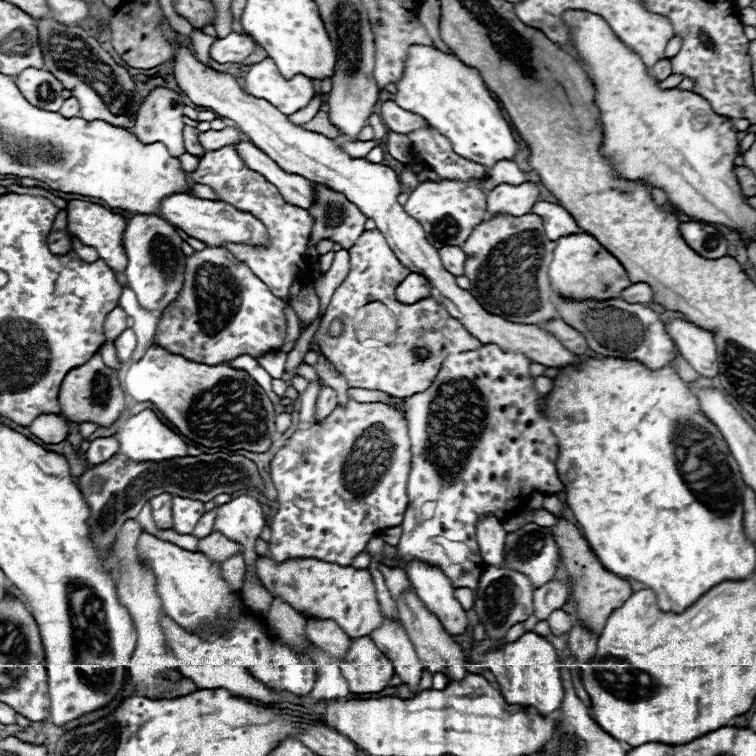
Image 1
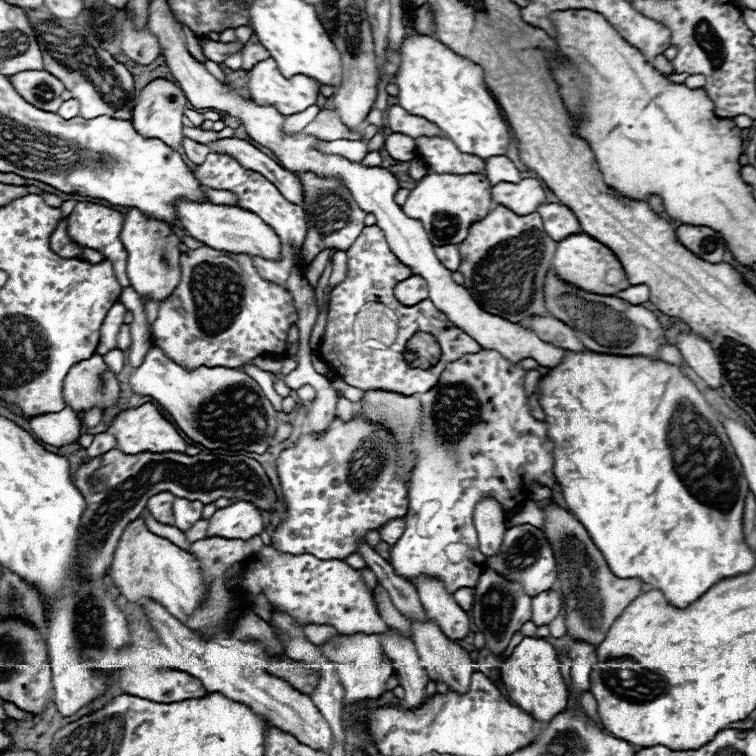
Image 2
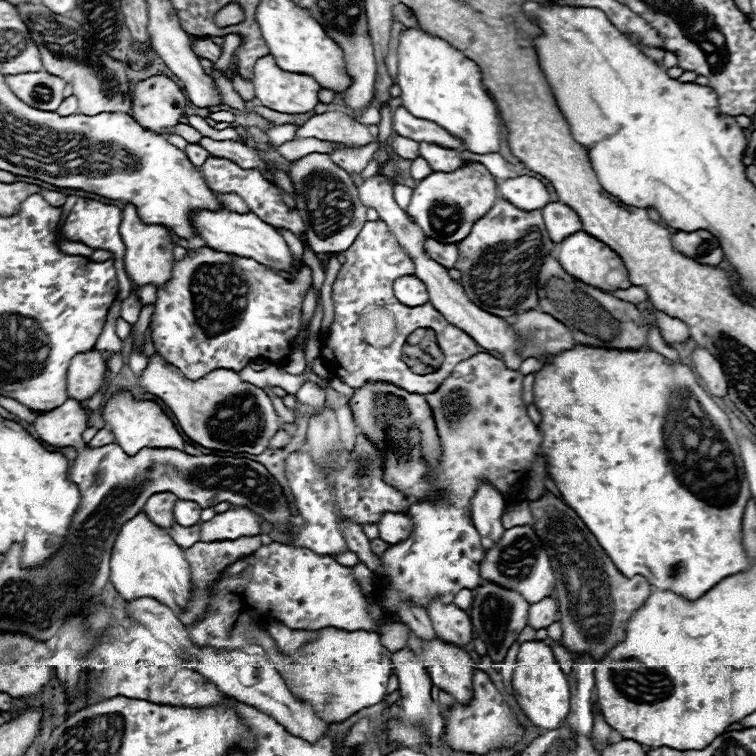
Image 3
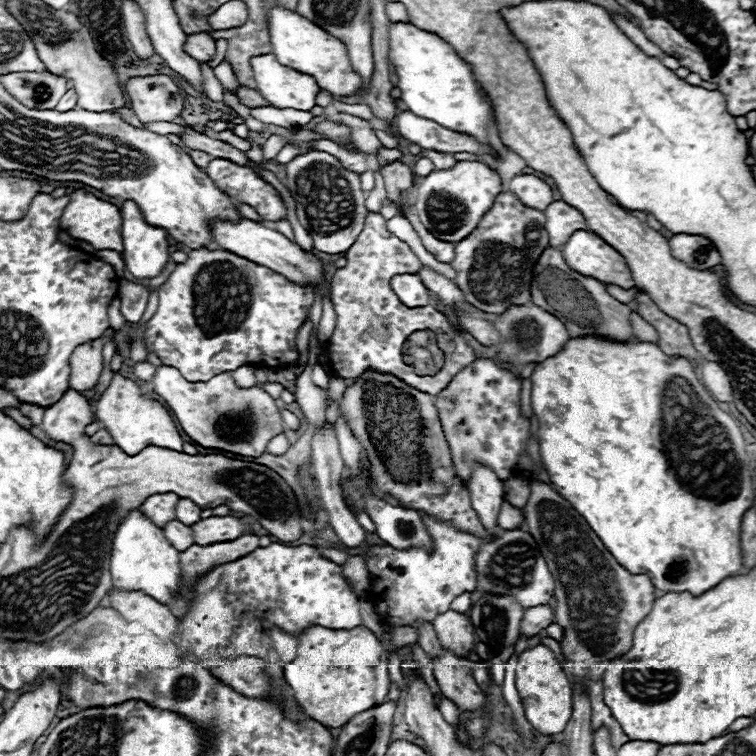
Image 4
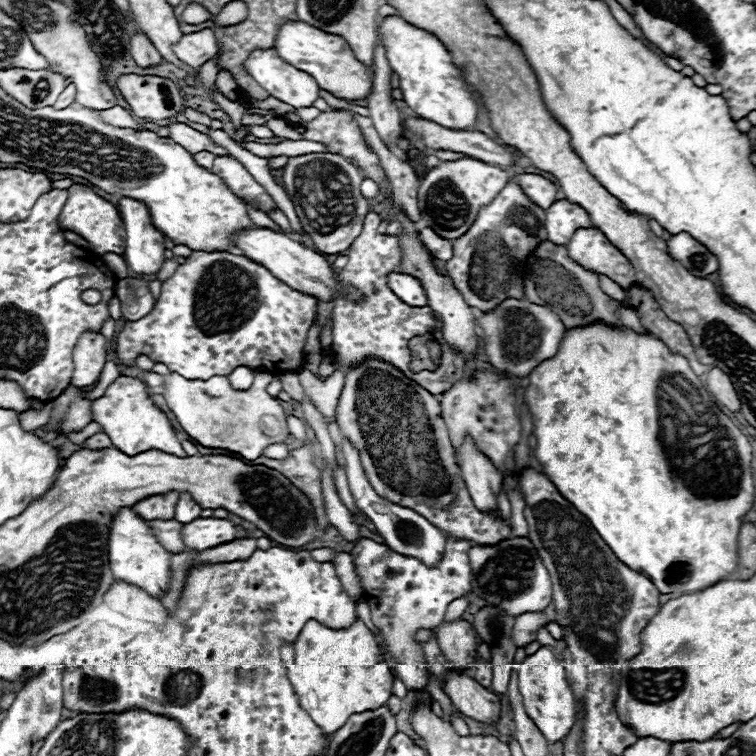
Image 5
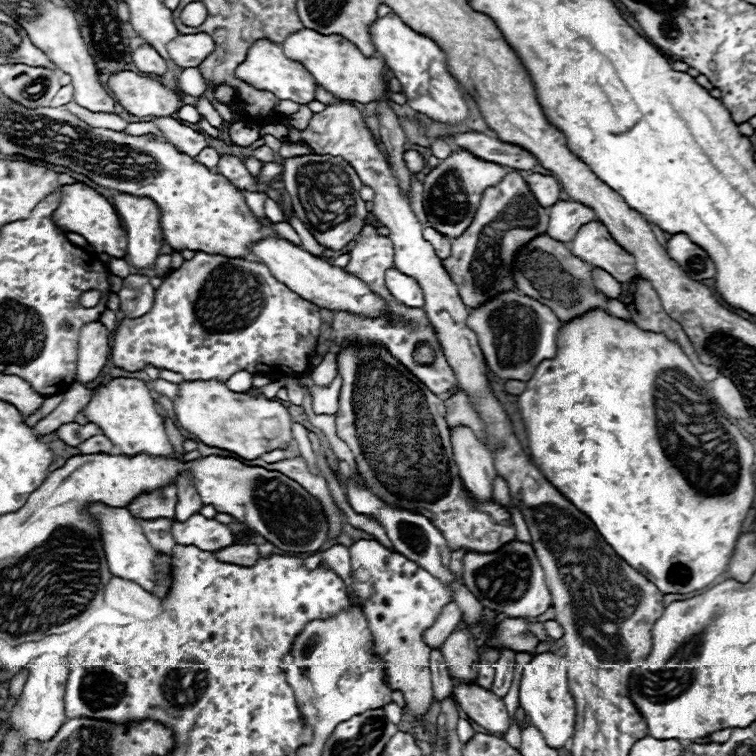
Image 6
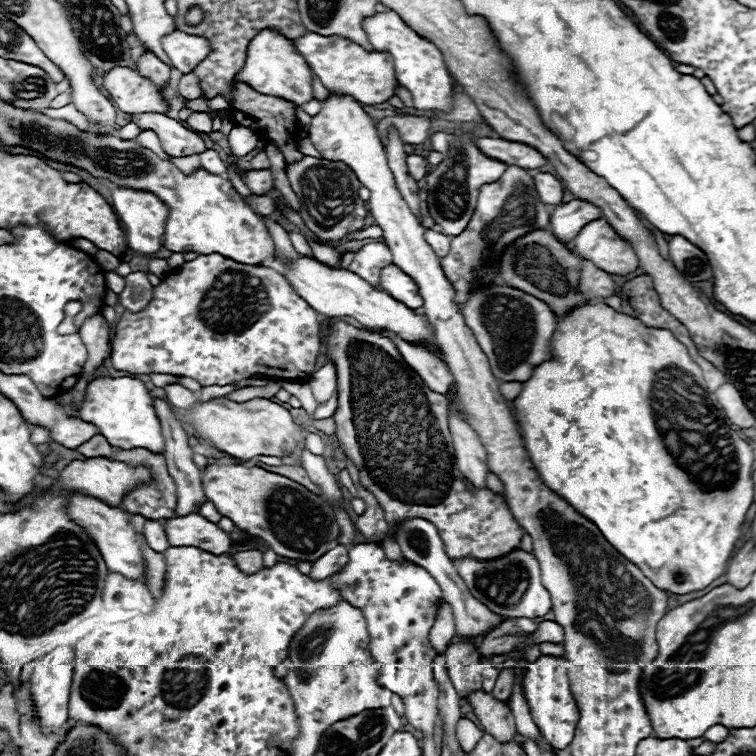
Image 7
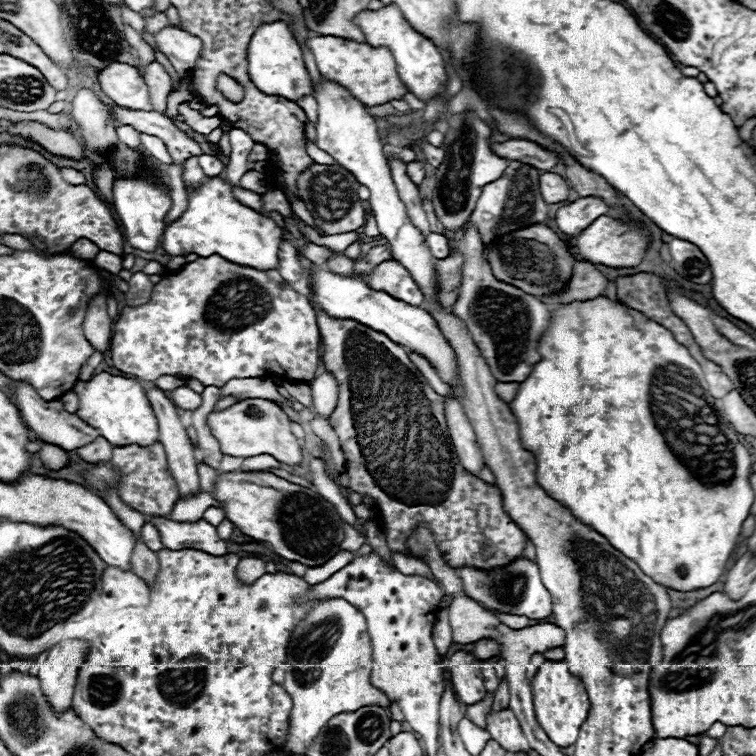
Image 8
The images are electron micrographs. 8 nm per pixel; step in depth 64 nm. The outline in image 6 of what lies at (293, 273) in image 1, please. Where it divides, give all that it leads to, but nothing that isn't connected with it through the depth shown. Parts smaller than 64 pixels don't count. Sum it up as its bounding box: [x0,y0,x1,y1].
[216,154,256,192]

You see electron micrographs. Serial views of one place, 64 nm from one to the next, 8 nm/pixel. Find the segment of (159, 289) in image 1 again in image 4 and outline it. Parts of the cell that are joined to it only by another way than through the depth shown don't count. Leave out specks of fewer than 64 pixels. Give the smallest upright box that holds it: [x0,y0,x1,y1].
[120,200,170,278]

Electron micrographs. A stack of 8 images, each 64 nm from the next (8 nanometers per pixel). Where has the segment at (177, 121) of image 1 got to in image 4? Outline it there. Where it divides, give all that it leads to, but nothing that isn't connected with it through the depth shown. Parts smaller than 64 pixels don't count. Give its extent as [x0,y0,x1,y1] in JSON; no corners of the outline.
[124,76,184,124]

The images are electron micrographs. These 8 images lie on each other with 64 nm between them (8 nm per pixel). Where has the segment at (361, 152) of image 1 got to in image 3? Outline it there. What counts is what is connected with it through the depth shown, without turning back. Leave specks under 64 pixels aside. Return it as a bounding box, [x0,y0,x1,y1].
[278,138,360,160]

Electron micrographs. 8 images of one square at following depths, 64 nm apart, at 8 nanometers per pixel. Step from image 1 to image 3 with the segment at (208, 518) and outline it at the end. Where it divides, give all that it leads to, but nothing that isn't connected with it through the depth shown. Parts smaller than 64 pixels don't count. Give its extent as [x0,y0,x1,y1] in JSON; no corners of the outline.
[170,524,200,550]

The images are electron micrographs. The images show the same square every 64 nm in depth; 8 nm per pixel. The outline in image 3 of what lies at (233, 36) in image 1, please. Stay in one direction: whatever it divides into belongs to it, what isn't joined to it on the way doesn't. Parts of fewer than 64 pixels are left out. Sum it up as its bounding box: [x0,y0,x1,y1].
[194,36,222,62]

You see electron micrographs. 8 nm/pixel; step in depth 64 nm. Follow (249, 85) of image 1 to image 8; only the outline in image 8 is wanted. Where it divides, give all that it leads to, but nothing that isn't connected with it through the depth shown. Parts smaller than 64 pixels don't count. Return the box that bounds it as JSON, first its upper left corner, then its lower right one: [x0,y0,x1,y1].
[248,22,312,102]

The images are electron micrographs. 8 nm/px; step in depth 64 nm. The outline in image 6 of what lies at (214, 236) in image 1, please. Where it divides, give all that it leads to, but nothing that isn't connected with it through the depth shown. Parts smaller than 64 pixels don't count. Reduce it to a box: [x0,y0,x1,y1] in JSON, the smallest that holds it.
[250,236,382,314]

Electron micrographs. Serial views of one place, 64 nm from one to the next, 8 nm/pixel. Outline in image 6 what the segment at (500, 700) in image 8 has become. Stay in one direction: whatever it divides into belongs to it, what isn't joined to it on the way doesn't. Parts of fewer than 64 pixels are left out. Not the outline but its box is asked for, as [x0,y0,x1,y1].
[490,648,516,696]

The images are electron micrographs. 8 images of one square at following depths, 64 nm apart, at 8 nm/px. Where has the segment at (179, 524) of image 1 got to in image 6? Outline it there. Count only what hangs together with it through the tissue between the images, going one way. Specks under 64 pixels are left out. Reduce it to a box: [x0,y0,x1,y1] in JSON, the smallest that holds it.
[176,474,202,522]

